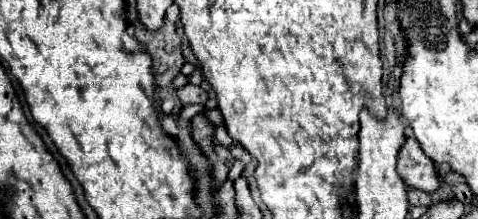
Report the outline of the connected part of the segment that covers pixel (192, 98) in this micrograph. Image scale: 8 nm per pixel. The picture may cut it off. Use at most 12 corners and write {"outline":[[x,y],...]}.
{"outline":[[196,85],[176,91],[182,105],[204,105],[206,91]]}

